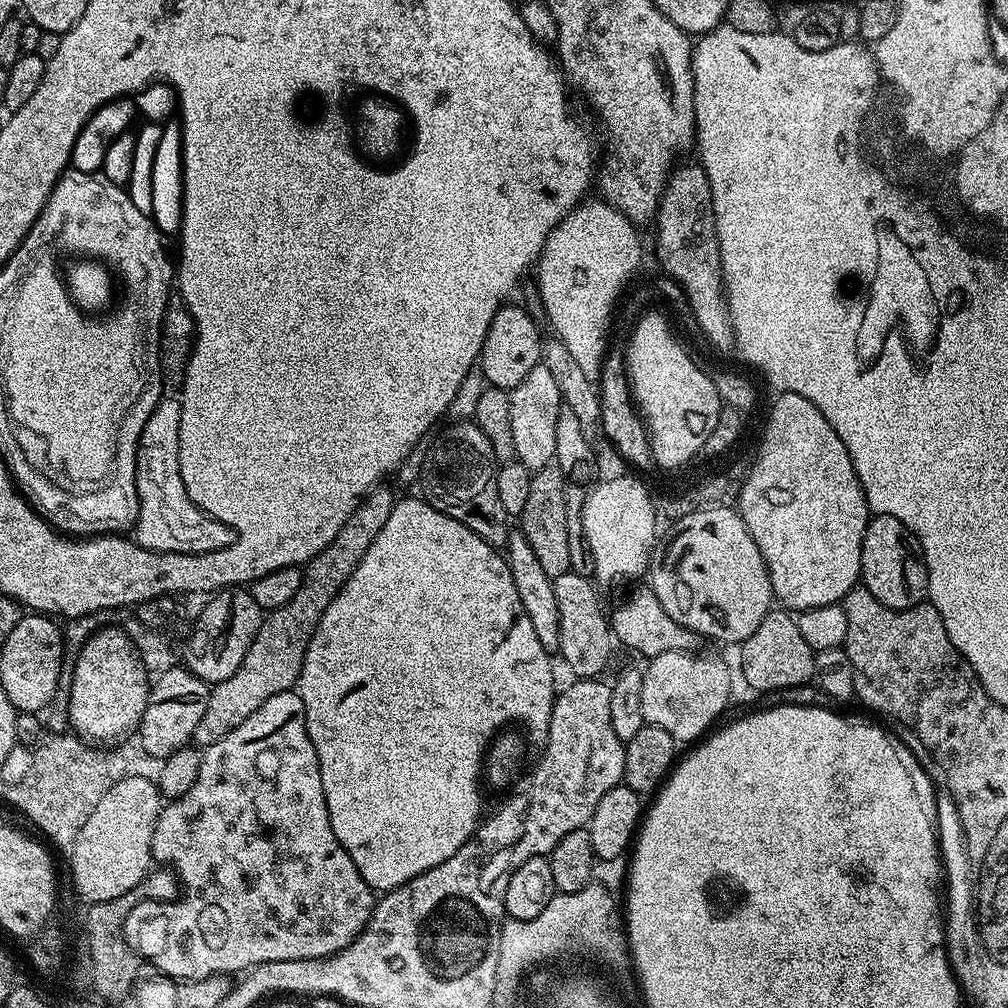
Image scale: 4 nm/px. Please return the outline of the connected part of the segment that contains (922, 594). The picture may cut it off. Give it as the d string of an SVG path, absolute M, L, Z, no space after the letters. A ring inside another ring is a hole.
M873 515L866 526L866 534L862 538L862 558L860 559L860 580L863 587L878 598L887 608L913 608L915 604L925 603L928 594L928 571L924 555L920 549L920 543L916 540L916 535L898 518L893 516Z

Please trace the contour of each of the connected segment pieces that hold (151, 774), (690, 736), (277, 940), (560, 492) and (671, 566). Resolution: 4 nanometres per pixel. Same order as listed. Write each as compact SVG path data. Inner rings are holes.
M70 732L51 735L46 740L35 747L27 774L11 789L10 800L27 821L32 814L90 814L106 788L126 777L159 781L165 765L165 760L154 758L132 740L112 748L95 748Z
M667 652L647 661L648 668L643 669L642 682L642 718L645 725L653 724L666 730L666 734L678 742L699 741L713 727L711 724L723 714L732 696L732 672L726 661L704 655Z
M289 690L289 691L287 691L287 692L283 692L283 693L282 693L282 694L274 694L274 698L266 698L266 702L262 702L262 706L258 706L258 710L254 710L254 714L250 714L250 718L246 718L246 722L242 722L242 726L238 726L238 727L237 727L237 728L235 728L235 729L234 729L234 730L230 730L230 734L226 734L226 738L222 738L222 739L221 739L221 740L219 740L219 741L218 741L218 742L214 742L214 743L213 743L213 744L211 744L211 745L210 745L210 746L209 746L209 748L205 748L205 749L203 749L203 752L202 752L202 755L201 755L201 757L200 757L200 769L199 769L199 770L198 770L198 778L194 778L194 786L190 786L190 790L186 790L186 794L182 794L182 795L181 795L181 796L177 796L177 797L175 797L175 798L172 798L172 799L169 799L169 800L168 800L168 801L167 801L167 803L165 803L165 804L164 804L164 805L163 805L163 807L161 807L161 809L160 809L160 817L159 817L159 818L158 818L158 819L156 819L156 825L155 825L155 826L154 826L154 834L153 834L153 835L152 835L152 858L153 858L153 861L156 861L156 862L159 862L159 863L160 863L160 860L161 860L161 862L162 862L162 863L164 863L164 864L168 864L168 865L164 865L164 866L170 866L170 868L171 868L171 871L173 871L173 872L175 872L175 873L176 873L176 875L177 875L177 877L178 877L178 880L179 880L179 882L180 882L180 884L181 884L181 887L182 887L182 899L179 899L179 900L177 900L177 901L175 901L175 902L173 902L173 903L160 903L160 902L158 902L158 901L148 901L148 900L146 900L146 901L143 901L143 902L141 902L141 903L140 903L140 904L139 904L139 905L138 905L138 906L134 906L134 908L133 908L133 909L132 909L132 910L130 910L130 914L128 914L128 915L126 915L126 920L125 920L125 926L124 926L124 940L125 940L125 942L126 942L126 943L127 943L127 944L128 944L128 946L129 946L129 947L130 947L130 948L131 948L131 949L132 949L132 951L133 951L133 952L135 952L135 953L136 953L136 954L137 954L137 956L139 956L139 959L140 959L140 960L141 960L141 961L144 961L144 962L146 962L146 960L149 960L149 962L150 962L150 963L152 963L152 964L153 964L153 966L154 966L154 967L156 967L156 968L157 968L157 970L158 970L158 971L160 971L160 972L165 972L165 974L166 974L166 975L168 975L168 976L177 976L177 977L176 977L176 978L175 978L175 979L176 979L176 980L177 980L177 981L180 981L180 982L183 982L183 981L185 981L185 980L201 980L201 979L202 979L202 978L206 978L206 977L207 977L207 976L228 976L228 975L229 975L229 974L233 974L233 973L232 973L232 972L236 972L236 973L235 973L235 974L243 974L243 973L245 973L245 972L247 972L247 971L248 971L248 969L250 969L250 968L253 968L253 966L254 966L254 965L256 965L256 964L261 964L261 963L262 963L262 962L282 962L282 961L283 961L283 960L322 960L322 959L325 959L325 958L327 958L327 957L330 957L330 956L333 956L333 955L334 955L334 954L335 954L335 952L341 952L341 950L342 950L342 949L343 949L343 948L345 948L345 947L346 947L346 946L350 946L350 945L351 945L351 944L352 944L352 943L354 943L354 941L356 941L356 940L357 940L357 939L358 939L358 938L359 938L359 936L360 936L360 933L361 933L361 932L363 932L363 931L364 931L364 928L365 928L365 927L366 927L366 925L368 925L368 919L370 919L370 917L371 917L371 916L372 916L372 909L373 909L373 907L374 907L374 890L373 890L373 888L372 888L372 887L371 887L371 886L369 886L369 885L368 885L368 884L367 884L367 883L366 883L366 881L364 881L364 879L363 879L363 878L362 878L362 874L358 874L358 866L354 866L354 862L353 862L353 861L352 861L352 859L351 859L351 858L350 858L350 854L346 854L346 850L345 850L345 849L344 849L344 848L343 848L343 846L341 846L341 844L340 844L340 843L339 843L339 842L338 842L338 838L334 838L334 830L333 830L333 829L332 829L332 827L331 827L331 826L330 826L330 814L329 814L329 813L328 813L328 811L327 811L327 810L326 810L326 794L325 794L325 793L324 793L324 791L323 791L323 790L322 790L322 774L321 774L321 773L320 773L320 767L319 767L319 766L318 766L318 754L317 754L317 753L316 753L316 751L315 751L315 750L314 750L314 742L310 742L310 734L309 734L309 733L308 733L308 731L307 731L307 730L306 730L306 714L305 714L305 713L304 713L304 707L303 707L303 706L302 706L302 698L301 698L301 697L300 697L300 693L299 693L299 691L296 691L296 690ZM208 884L210 884L210 888L214 888L214 890L218 890L218 892L214 892L214 894L212 894L212 892L210 892L210 894L208 894L208 896L212 896L212 898L216 898L216 900L214 900L214 904L212 904L212 906L210 906L210 908L208 908L208 916L212 916L212 918L218 918L218 924L216 924L216 930L214 930L214 928L212 928L212 930L210 930L210 932L212 932L212 936L206 936L206 930L196 930L196 926L194 926L194 928L192 928L192 920L190 920L190 918L192 918L192 916L190 916L190 914L192 914L192 912L194 912L194 910L196 910L196 904L198 904L198 900L200 900L200 904L202 904L202 900L204 900L204 894L202 894L202 892L200 892L200 886L202 886L202 888L208 888ZM176 920L180 920L180 924L178 924L178 928L180 928L180 940L178 940L178 938L176 938Z
M547 464L532 472L530 494L526 507L518 517L519 531L523 532L526 542L534 549L534 555L542 565L542 570L550 577L566 574L570 570L570 530L566 530L566 490L564 475L555 464Z
M721 506L714 510L698 510L694 514L686 514L681 520L671 521L668 533L653 547L651 551L650 563L646 569L646 584L651 588L652 592L658 598L658 602L662 602L662 610L666 610L666 614L670 614L670 618L674 618L674 622L678 622L684 628L689 628L692 632L696 632L702 638L708 636L712 640L721 640L724 644L733 644L739 646L744 643L746 638L750 638L750 634L754 634L754 630L758 630L762 618L766 618L768 612L773 611L774 597L772 594L772 583L770 582L770 574L766 562L762 558L762 554L758 550L758 546L754 546L754 538L750 538L750 530L746 530L746 526L742 522L739 511L732 506Z

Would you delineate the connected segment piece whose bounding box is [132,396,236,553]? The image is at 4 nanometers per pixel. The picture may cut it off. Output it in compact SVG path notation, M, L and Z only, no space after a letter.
M161 397L151 412L139 442L136 444L136 489L139 496L139 518L133 529L136 543L152 552L166 553L206 553L217 552L228 548L236 540L236 532L225 523L218 522L214 517L205 514L190 498L189 492L182 482L181 470L178 466L178 430L181 429L181 404L177 397Z

